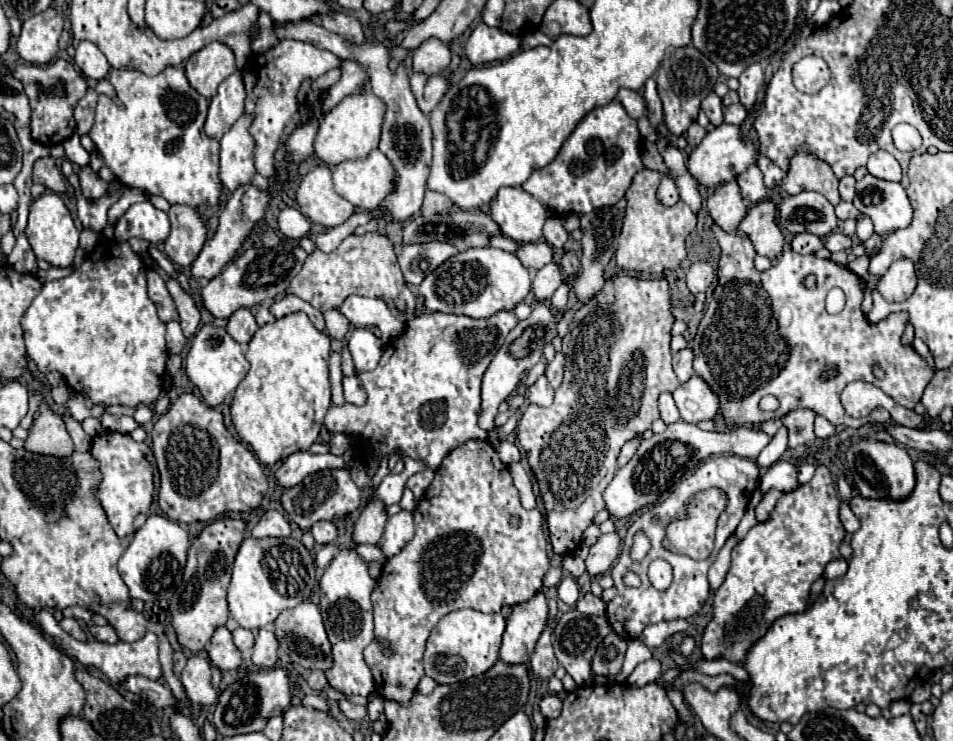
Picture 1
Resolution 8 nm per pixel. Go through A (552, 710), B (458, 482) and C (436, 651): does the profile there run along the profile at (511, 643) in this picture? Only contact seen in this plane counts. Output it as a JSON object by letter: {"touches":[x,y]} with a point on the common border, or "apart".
{"A":"apart","B":{"touches":[527,600]},"C":{"touches":[502,638]}}

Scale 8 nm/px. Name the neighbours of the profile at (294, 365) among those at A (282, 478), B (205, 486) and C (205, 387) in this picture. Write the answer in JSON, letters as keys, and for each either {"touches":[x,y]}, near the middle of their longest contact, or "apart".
{"A":{"touches":[289,455]},"B":{"touches":[248,446]},"C":{"touches":[244,375]}}

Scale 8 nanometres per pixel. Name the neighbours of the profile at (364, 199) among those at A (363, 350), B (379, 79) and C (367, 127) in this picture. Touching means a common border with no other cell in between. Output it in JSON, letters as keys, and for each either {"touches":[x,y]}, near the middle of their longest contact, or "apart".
{"A":"apart","B":{"touches":[396,179]},"C":{"touches":[356,159]}}

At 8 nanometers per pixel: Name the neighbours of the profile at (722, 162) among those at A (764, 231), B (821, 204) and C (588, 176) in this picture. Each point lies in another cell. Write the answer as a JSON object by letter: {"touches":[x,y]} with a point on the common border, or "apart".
{"A":"apart","B":"apart","C":"apart"}

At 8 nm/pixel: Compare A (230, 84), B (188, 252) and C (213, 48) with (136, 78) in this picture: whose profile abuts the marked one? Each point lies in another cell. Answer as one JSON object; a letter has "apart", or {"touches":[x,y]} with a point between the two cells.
{"A":{"touches":[204,123]},"B":{"touches":[185,203]},"C":{"touches":[193,87]}}

